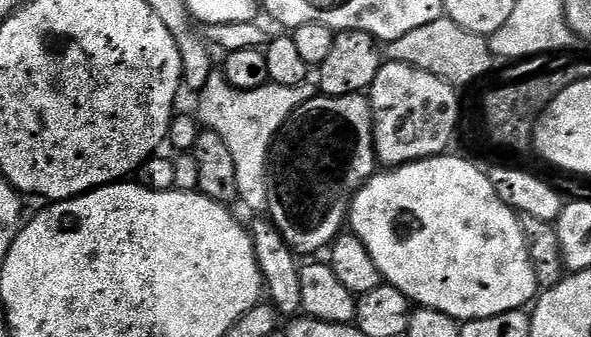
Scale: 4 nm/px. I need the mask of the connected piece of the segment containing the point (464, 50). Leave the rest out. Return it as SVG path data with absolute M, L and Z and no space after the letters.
M446 16L433 20L433 24L413 28L413 32L401 36L401 40L386 43L385 54L390 61L421 68L456 88L485 77L497 65L497 59L484 35L469 32Z

